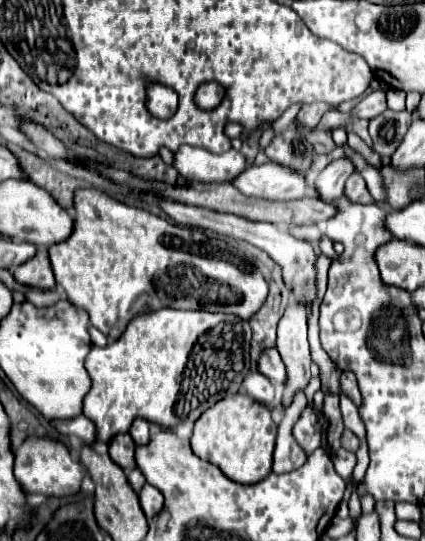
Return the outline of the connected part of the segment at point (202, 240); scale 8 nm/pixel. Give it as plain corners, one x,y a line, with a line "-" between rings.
95,188
79,189
75,193
75,229
69,239
49,247
49,257
57,283
65,289
67,299
89,313
91,325
97,327
109,341
117,341
127,323
145,311
163,307
187,311
233,313
249,319
261,309
269,287
261,273
247,261
247,257
225,241
211,239
201,229
175,225
149,211
119,203
109,194

